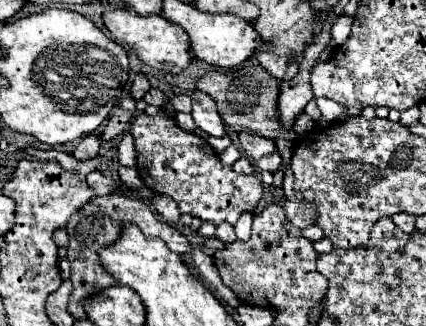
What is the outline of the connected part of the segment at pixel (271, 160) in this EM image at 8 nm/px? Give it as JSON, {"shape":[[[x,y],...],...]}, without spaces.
{"shape":[[[273,152],[271,156],[265,156],[263,160],[257,160],[255,166],[257,166],[259,170],[267,170],[267,172],[273,174],[273,172],[277,172],[279,166],[281,166],[281,156],[279,156],[279,152]]]}

